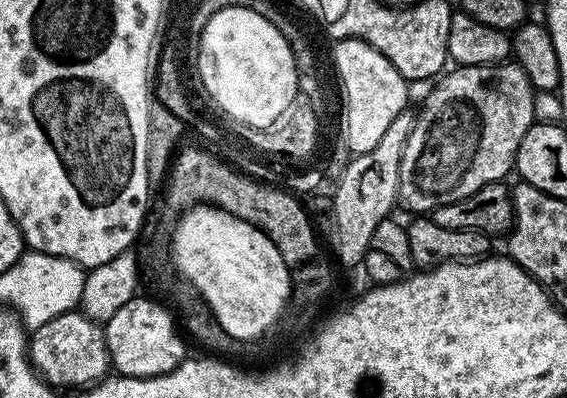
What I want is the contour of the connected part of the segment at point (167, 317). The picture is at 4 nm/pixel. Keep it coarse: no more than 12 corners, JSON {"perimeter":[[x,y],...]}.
{"perimeter":[[134,297],[104,320],[112,370],[154,379],[187,352],[172,310]]}

